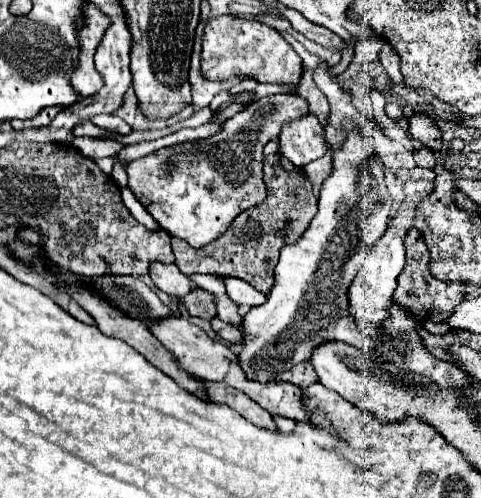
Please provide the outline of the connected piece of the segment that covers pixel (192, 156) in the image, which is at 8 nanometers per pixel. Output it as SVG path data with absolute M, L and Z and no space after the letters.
M296 93L264 97L256 103L250 103L244 111L228 119L224 123L224 129L208 139L170 145L138 161L128 163L126 165L128 187L138 197L138 201L146 207L146 211L152 213L152 217L158 221L162 229L166 229L170 235L178 239L188 241L190 247L202 249L204 245L216 241L242 211L258 205L266 197L266 185L262 181L262 165L264 165L262 149L268 141L280 135L282 123L300 119L306 113L308 113L308 103Z

